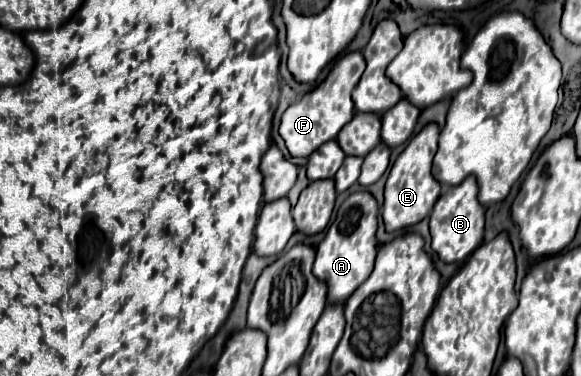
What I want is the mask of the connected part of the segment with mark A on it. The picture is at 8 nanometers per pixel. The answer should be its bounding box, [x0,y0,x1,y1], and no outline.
[314,192,378,304]

